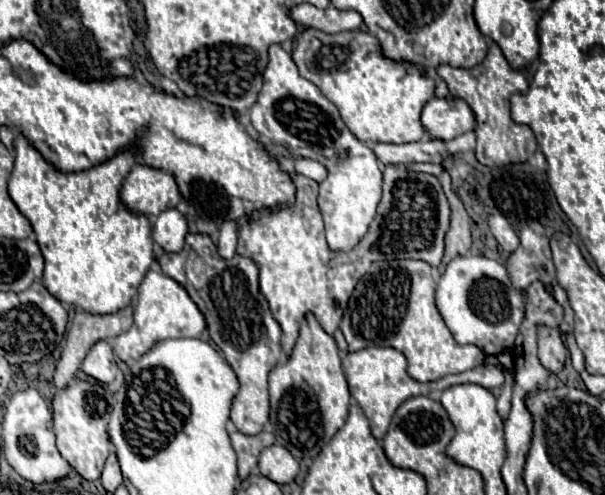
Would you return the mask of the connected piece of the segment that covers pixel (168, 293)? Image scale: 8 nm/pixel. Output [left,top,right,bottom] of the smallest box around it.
[112,272,206,360]

